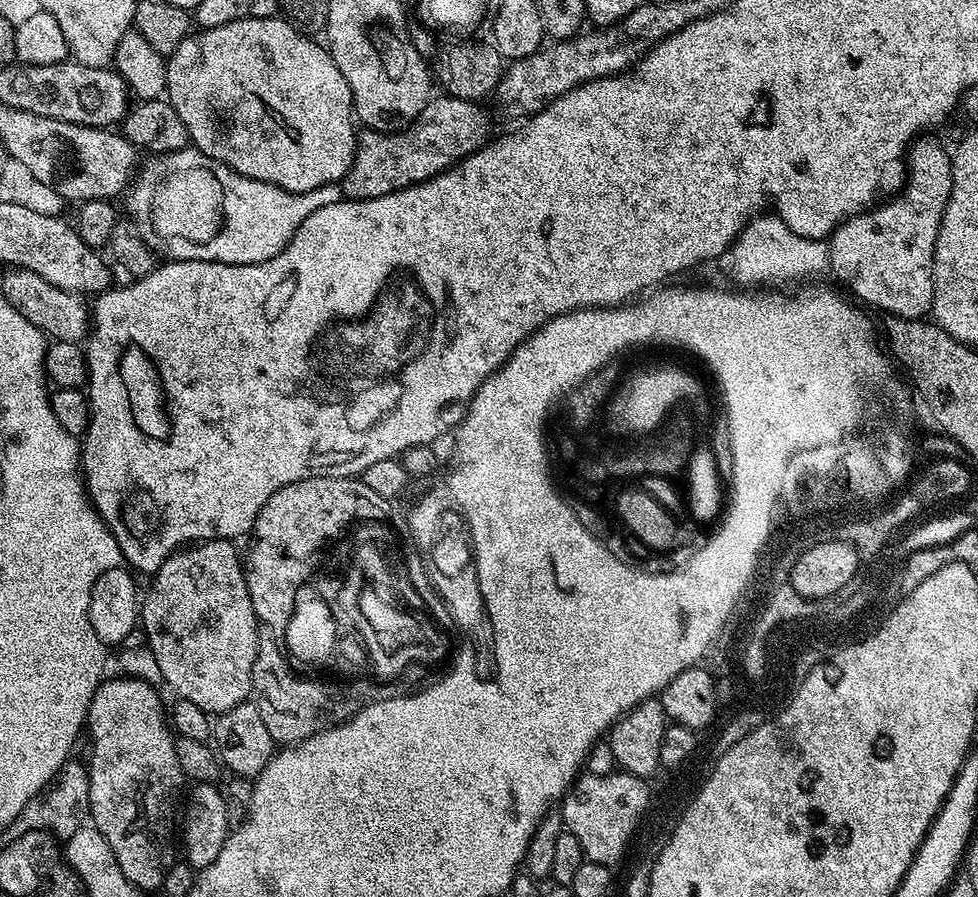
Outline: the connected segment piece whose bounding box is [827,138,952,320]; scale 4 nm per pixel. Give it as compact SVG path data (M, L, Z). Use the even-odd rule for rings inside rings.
M928 138L917 139L906 153L906 183L902 191L896 194L901 196L893 195L889 204L881 203L867 212L861 212L859 216L845 220L827 241L828 268L849 288L847 291L857 301L865 300L860 302L873 304L874 307L881 308L884 314L901 316L903 320L931 313L934 298L934 250L942 214L946 210L952 189L952 158L949 149L944 149L936 140L924 139Z

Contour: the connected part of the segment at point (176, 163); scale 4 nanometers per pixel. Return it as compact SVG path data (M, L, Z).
M191 146L177 152L156 154L151 159L152 161L149 162L148 169L145 172L143 169L139 173L138 184L140 180L140 192L144 195L145 202L148 203L148 220L152 223L153 230L156 231L153 236L150 236L151 243L154 245L155 251L159 255L161 252L164 258L168 260L213 260L214 262L222 262L223 264L261 264L277 256L288 245L289 240L291 240L294 233L298 230L298 226L302 226L302 222L306 222L306 218L310 218L310 214L314 214L314 210L322 210L322 206L330 206L342 199L342 188L339 183L327 184L309 192L287 192L273 184L267 184L254 178L246 178L242 174L238 174L230 166L226 166L206 154L202 154L197 148Z

